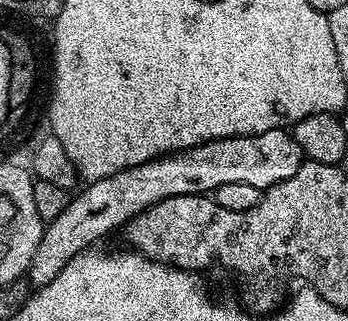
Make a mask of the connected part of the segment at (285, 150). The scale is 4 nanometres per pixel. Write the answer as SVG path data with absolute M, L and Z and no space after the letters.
M286 128L274 129L273 131L261 131L252 137L226 137L216 141L202 141L191 149L181 149L177 153L164 153L154 157L152 161L146 161L140 165L129 167L125 171L117 171L108 177L102 177L96 181L84 184L83 190L72 196L71 202L57 215L57 219L46 222L41 243L37 243L37 251L29 263L25 277L35 289L45 287L45 283L53 283L57 275L61 275L61 267L69 263L69 259L76 257L78 253L90 250L106 233L114 229L122 230L128 221L134 219L138 213L161 203L161 199L169 199L177 195L207 195L221 183L250 183L251 186L265 190L270 185L281 183L294 175L297 167L303 165L305 158L301 147L297 147L297 139L294 132Z

